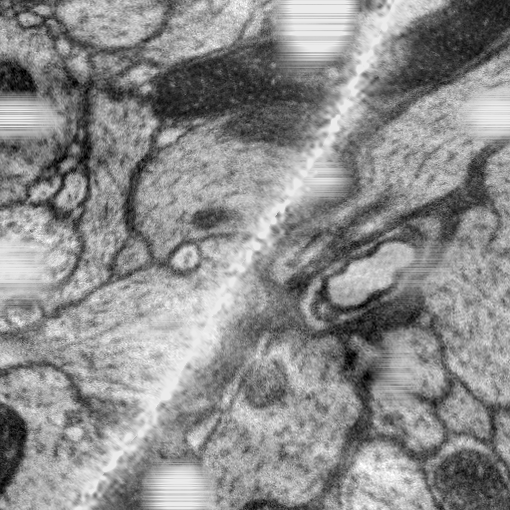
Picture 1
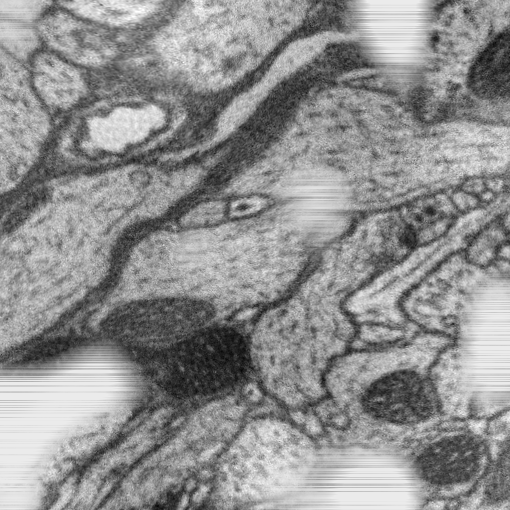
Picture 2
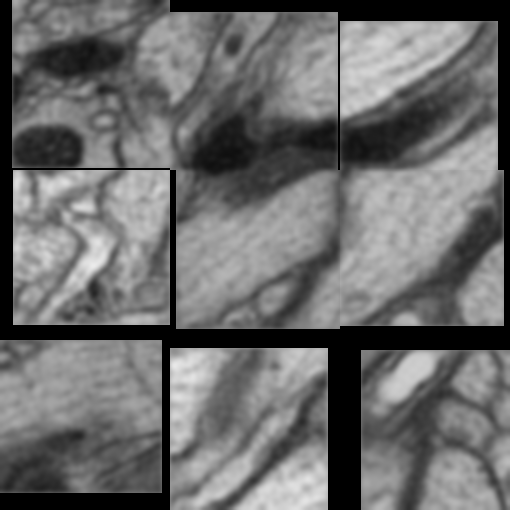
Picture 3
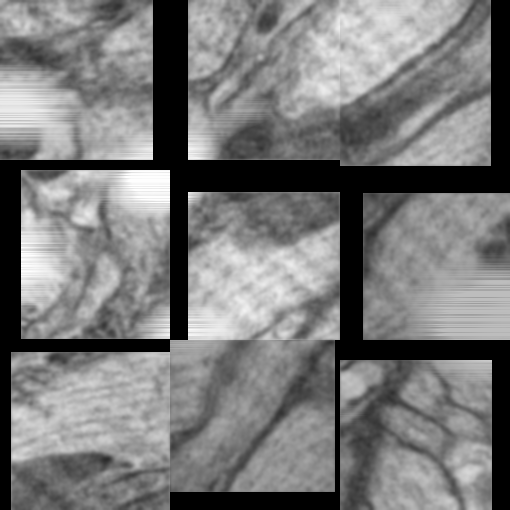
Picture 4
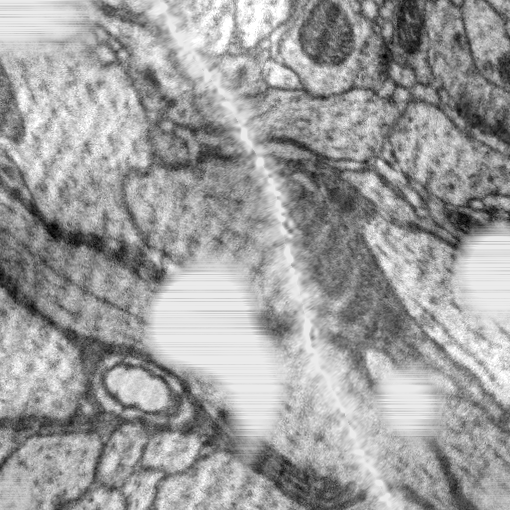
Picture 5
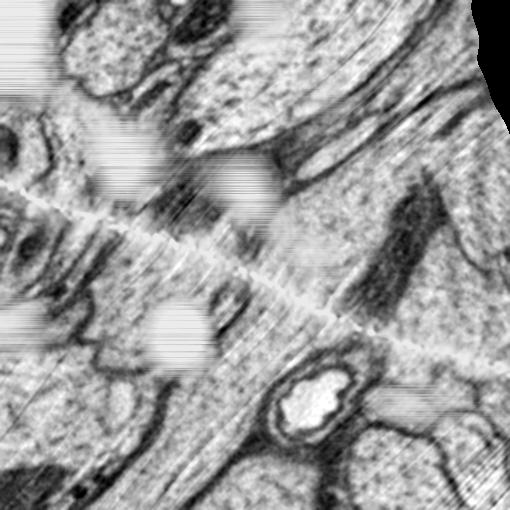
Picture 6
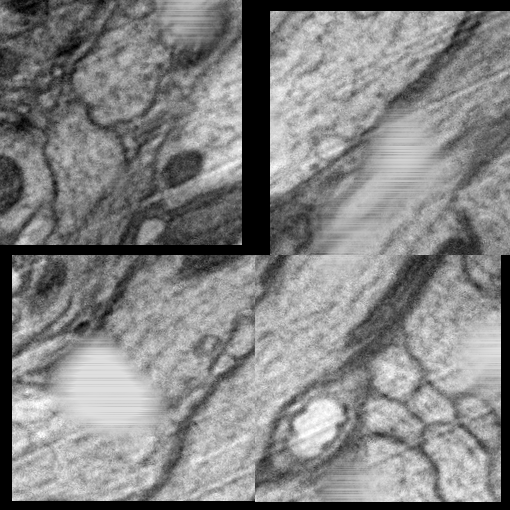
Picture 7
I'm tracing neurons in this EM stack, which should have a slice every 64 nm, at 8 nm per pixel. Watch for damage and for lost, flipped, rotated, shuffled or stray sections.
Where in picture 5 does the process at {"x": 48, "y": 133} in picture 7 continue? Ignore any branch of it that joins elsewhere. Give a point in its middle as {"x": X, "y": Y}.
{"x": 352, "y": 126}

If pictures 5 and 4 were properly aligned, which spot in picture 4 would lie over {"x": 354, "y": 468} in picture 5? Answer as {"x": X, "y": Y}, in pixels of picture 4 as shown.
{"x": 478, "y": 224}

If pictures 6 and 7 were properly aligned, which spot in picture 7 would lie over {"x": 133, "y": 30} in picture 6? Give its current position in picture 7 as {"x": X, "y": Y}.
{"x": 137, "y": 59}

